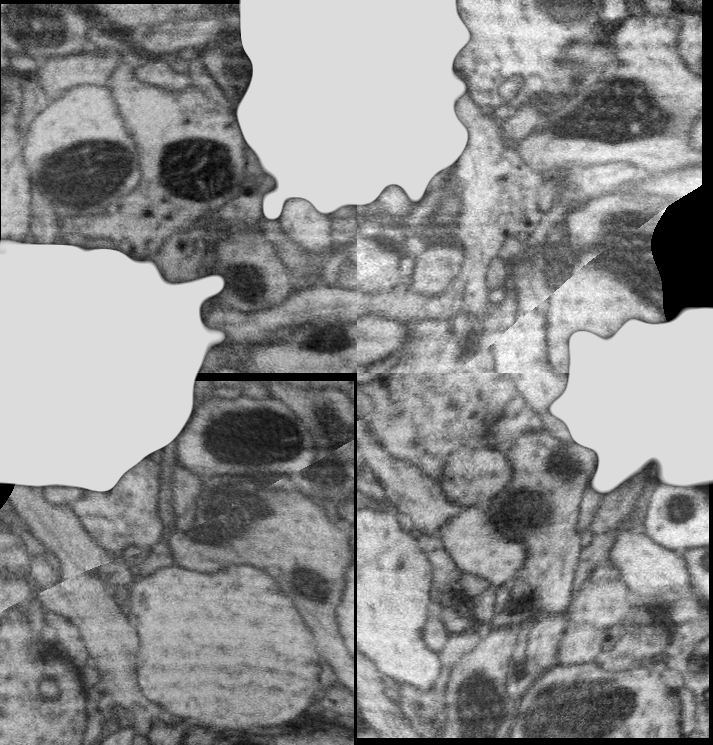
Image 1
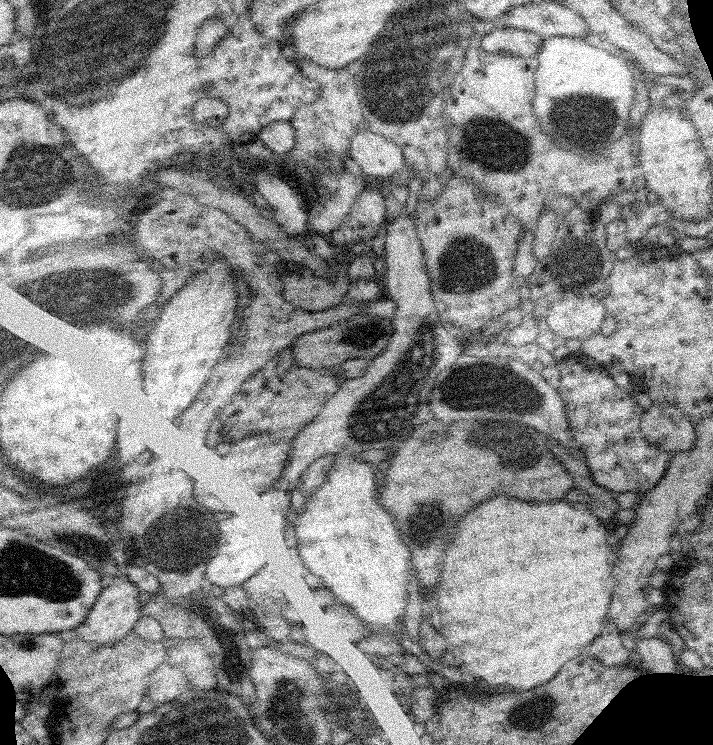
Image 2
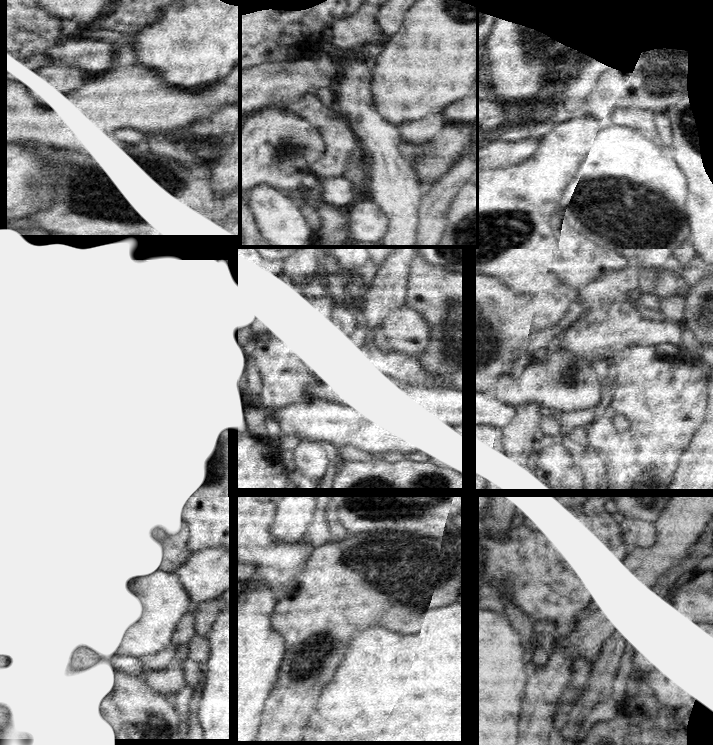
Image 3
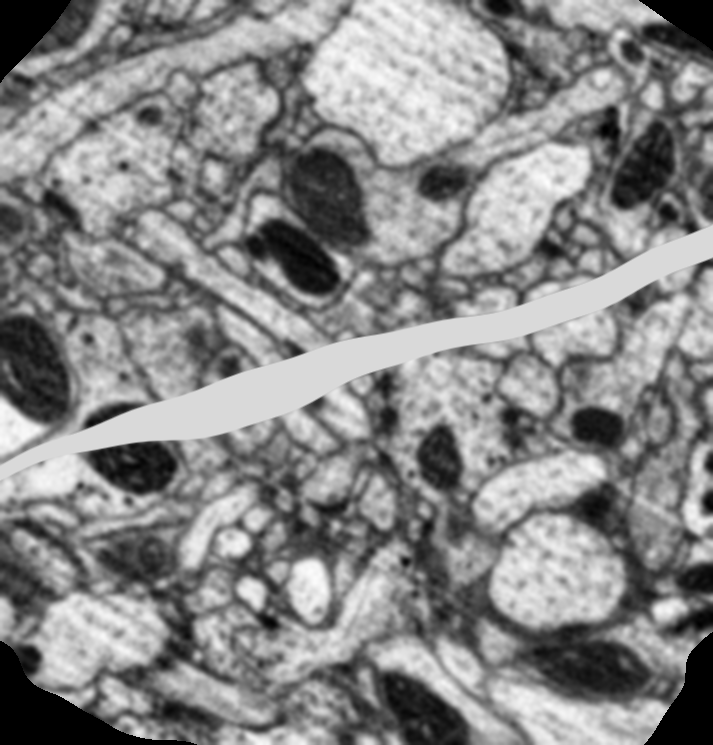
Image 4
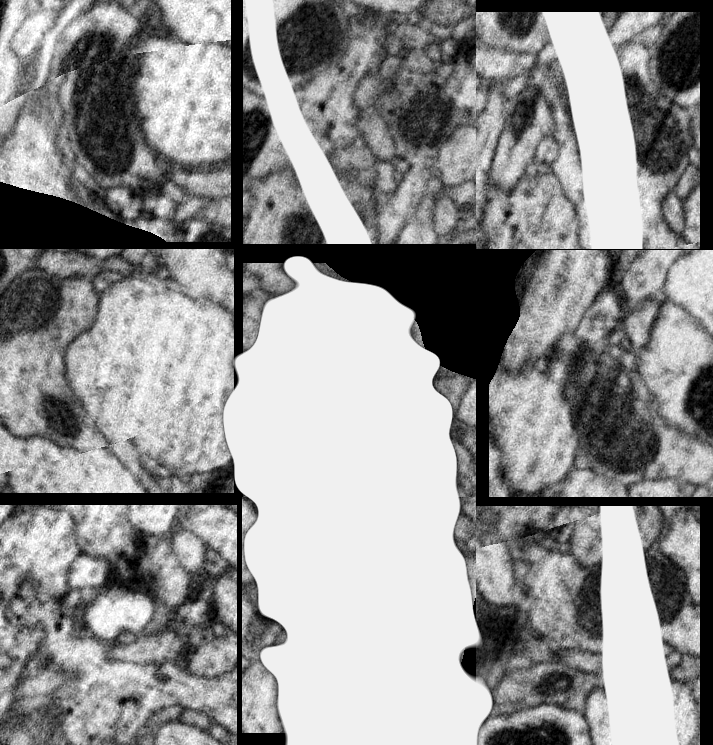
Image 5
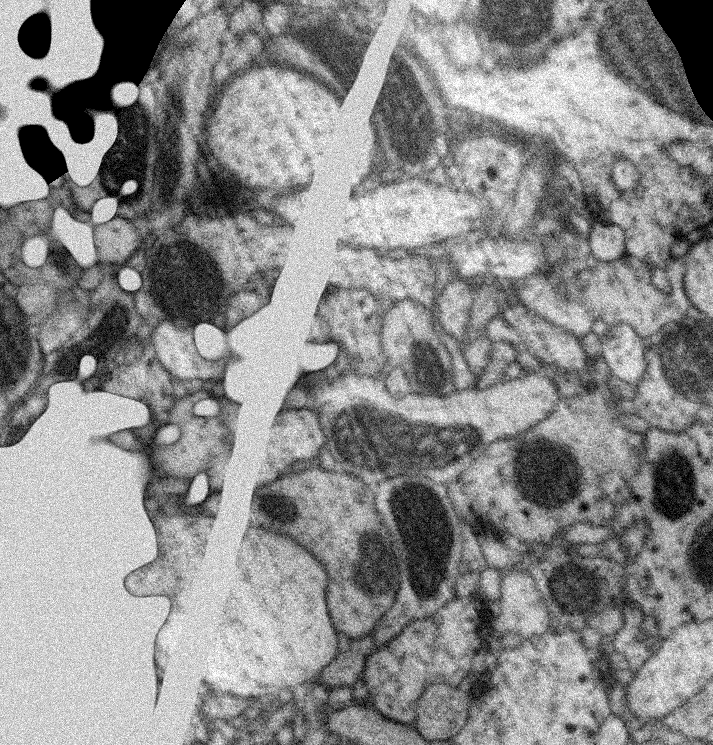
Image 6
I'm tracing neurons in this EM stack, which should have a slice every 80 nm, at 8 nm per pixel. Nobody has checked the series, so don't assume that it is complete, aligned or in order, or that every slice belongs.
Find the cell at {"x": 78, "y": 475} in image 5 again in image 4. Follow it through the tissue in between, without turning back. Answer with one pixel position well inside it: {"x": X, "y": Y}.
{"x": 508, "y": 214}

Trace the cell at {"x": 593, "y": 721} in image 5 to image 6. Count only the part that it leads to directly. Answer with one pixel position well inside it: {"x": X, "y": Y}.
{"x": 110, "y": 240}

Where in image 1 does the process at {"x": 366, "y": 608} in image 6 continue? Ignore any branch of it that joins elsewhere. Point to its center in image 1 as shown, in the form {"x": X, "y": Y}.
{"x": 281, "y": 533}

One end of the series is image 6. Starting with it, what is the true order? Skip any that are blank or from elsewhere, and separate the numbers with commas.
6, 2, 5, 1, 4, 3

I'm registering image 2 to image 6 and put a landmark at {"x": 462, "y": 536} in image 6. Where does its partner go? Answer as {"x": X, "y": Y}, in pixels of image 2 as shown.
{"x": 506, "y": 353}

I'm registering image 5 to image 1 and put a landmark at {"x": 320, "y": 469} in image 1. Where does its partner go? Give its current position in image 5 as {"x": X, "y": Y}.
{"x": 662, "y": 140}

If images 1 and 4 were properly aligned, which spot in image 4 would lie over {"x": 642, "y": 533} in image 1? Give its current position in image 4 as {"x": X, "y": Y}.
{"x": 701, "y": 419}

